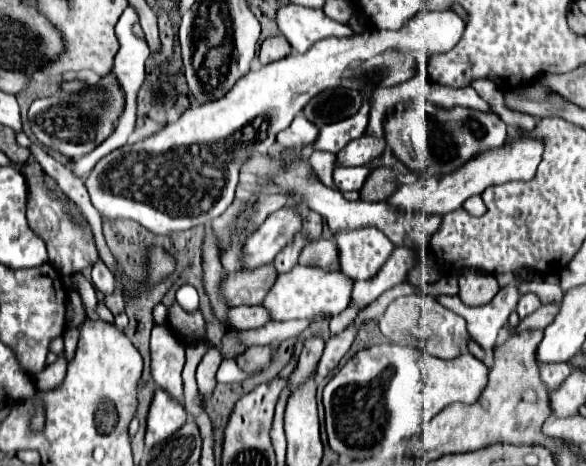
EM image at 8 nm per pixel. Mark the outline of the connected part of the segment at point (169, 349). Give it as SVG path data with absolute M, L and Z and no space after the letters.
M155 325L151 331L149 351L153 381L183 403L181 371L185 365L185 347L173 337L167 325Z

